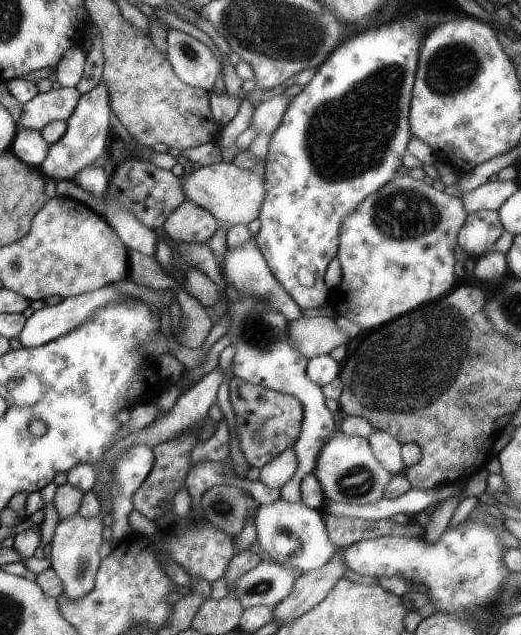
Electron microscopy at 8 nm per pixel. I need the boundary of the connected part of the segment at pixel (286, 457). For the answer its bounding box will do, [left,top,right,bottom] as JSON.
[260,447,298,490]

